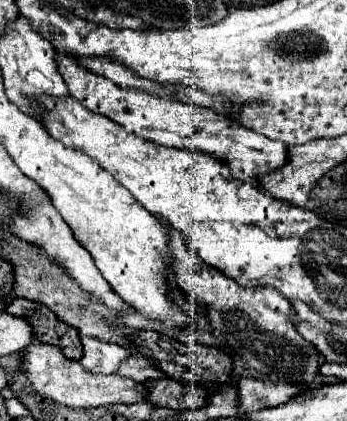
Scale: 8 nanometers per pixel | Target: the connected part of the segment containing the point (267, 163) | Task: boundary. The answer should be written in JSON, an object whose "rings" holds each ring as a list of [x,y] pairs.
{"rings":[[[57,54],[57,68],[65,84],[69,86],[69,94],[85,108],[107,116],[109,120],[121,124],[127,132],[137,134],[139,138],[157,142],[161,146],[187,148],[211,154],[213,158],[225,162],[229,166],[231,176],[235,176],[235,180],[243,184],[261,188],[261,174],[287,164],[287,146],[283,142],[269,140],[267,136],[241,126],[239,122],[215,112],[213,108],[191,106],[173,96],[149,94],[141,88],[121,88],[111,80],[83,68],[77,58],[69,54]]]}

